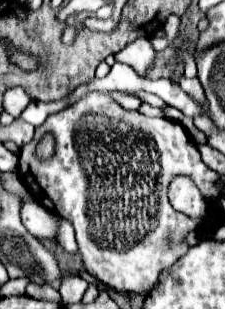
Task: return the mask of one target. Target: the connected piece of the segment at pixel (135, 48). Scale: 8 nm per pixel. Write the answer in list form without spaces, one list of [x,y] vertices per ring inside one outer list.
[[[137,38],[127,48],[123,48],[119,54],[115,54],[115,60],[131,66],[141,78],[145,78],[149,68],[155,62],[155,54],[157,52],[155,52],[153,44],[149,42],[149,38]]]

